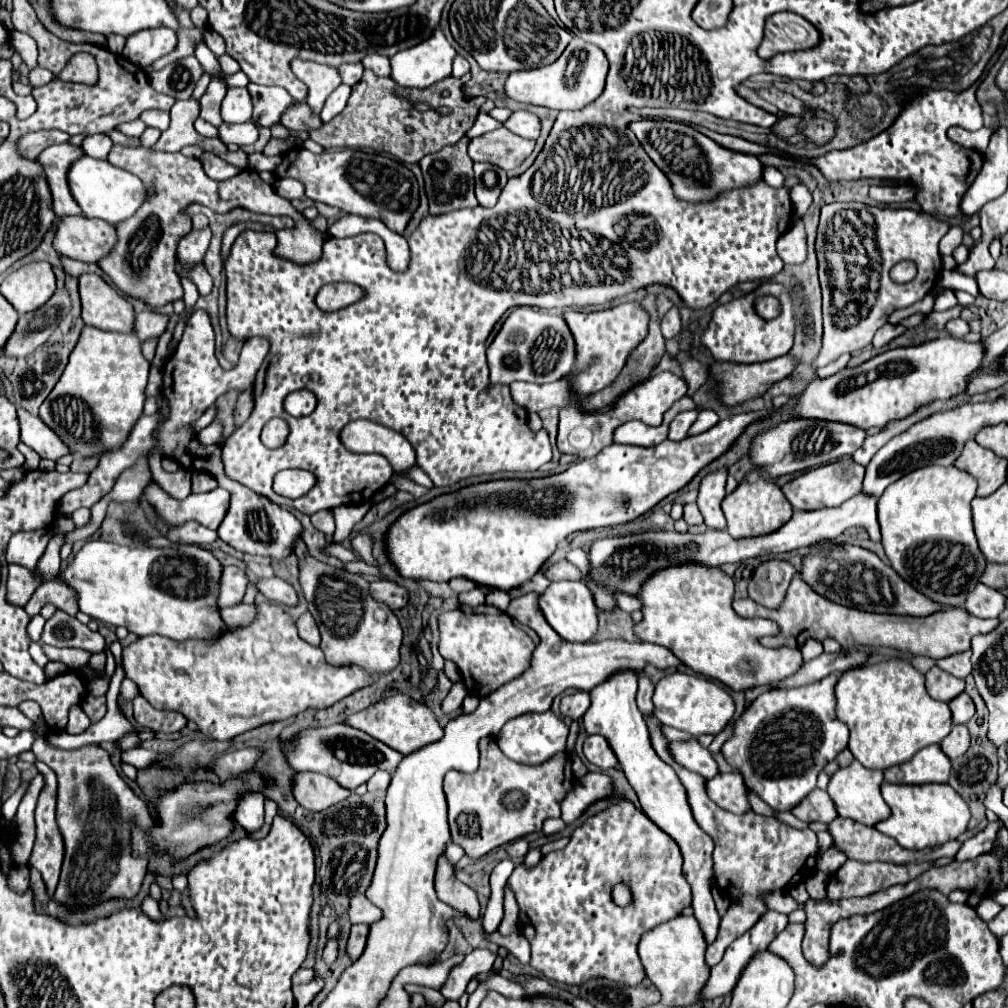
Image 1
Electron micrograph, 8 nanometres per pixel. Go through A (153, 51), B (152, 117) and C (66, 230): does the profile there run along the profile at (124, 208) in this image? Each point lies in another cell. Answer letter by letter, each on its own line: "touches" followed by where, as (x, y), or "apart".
A: apart
B: apart
C: touches (100, 219)

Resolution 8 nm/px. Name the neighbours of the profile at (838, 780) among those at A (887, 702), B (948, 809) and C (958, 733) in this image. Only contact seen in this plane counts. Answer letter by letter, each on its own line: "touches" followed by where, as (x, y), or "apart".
A: touches (867, 767)
B: touches (886, 803)
C: apart

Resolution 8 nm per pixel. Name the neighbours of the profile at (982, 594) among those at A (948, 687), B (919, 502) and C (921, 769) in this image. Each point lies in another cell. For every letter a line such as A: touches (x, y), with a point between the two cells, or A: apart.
A: apart
B: touches (969, 593)
C: apart

